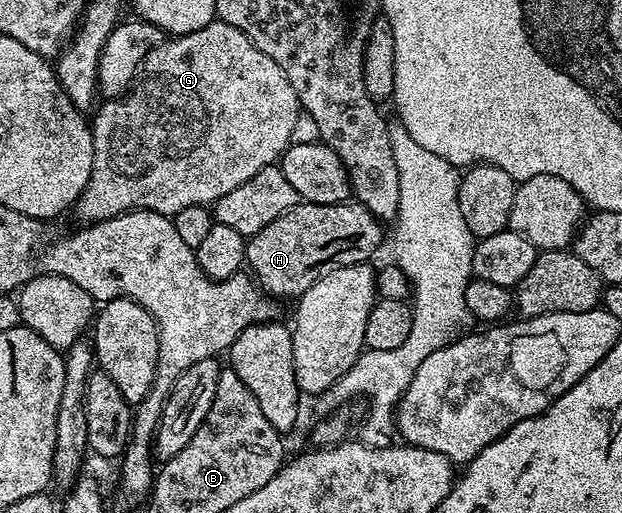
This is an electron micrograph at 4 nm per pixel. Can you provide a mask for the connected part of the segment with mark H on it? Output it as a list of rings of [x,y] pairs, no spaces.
[[[299,201],[287,213],[275,217],[271,225],[248,236],[245,261],[262,291],[273,297],[299,297],[329,268],[364,264],[364,259],[375,254],[381,243],[381,227],[378,219],[356,201],[335,205]]]

